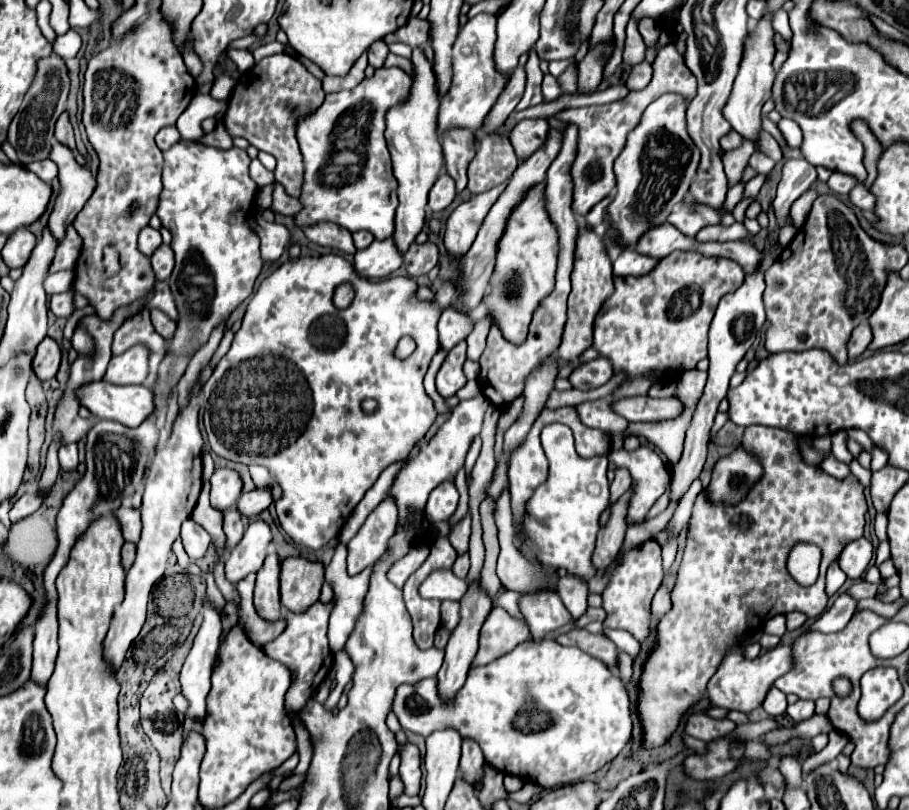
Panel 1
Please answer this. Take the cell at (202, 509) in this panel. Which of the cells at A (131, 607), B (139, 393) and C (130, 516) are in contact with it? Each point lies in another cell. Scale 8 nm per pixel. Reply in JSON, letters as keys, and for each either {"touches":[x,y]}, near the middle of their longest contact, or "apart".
{"A":{"touches":[197,498]},"B":"apart","C":"apart"}

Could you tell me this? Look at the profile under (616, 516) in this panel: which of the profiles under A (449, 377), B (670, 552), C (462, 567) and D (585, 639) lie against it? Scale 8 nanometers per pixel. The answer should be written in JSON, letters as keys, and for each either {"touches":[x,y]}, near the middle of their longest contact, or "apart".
{"A":"apart","B":"apart","C":"apart","D":"apart"}

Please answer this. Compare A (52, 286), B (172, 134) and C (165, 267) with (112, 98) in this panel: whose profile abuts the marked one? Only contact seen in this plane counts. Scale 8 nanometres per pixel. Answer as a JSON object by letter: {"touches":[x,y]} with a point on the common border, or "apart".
{"A":{"touches":[73,277]},"B":{"touches":[157,133]},"C":{"touches":[152,269]}}

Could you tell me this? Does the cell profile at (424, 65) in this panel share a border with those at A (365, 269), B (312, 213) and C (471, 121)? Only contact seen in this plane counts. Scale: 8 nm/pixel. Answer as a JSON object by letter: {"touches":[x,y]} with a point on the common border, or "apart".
{"A":{"touches":[397,246]},"B":{"touches":[385,137]},"C":{"touches":[437,116]}}

